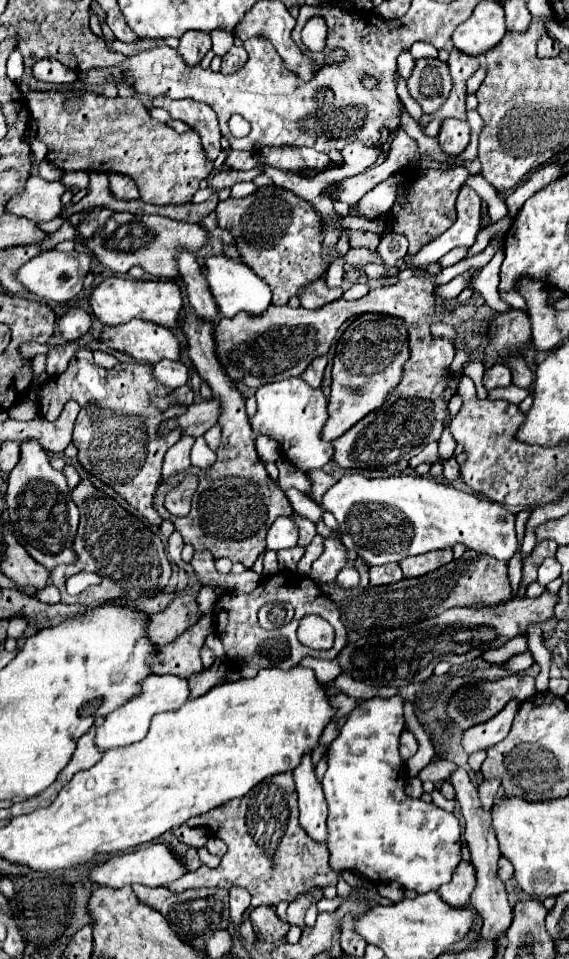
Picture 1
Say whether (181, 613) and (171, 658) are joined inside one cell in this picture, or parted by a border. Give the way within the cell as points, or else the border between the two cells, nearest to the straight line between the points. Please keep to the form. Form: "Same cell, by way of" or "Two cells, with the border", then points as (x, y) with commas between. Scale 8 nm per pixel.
Two cells, with the border (159, 646), (167, 646), (170, 642), (174, 642), (190, 626), (196, 624), (202, 618), (203, 613)

